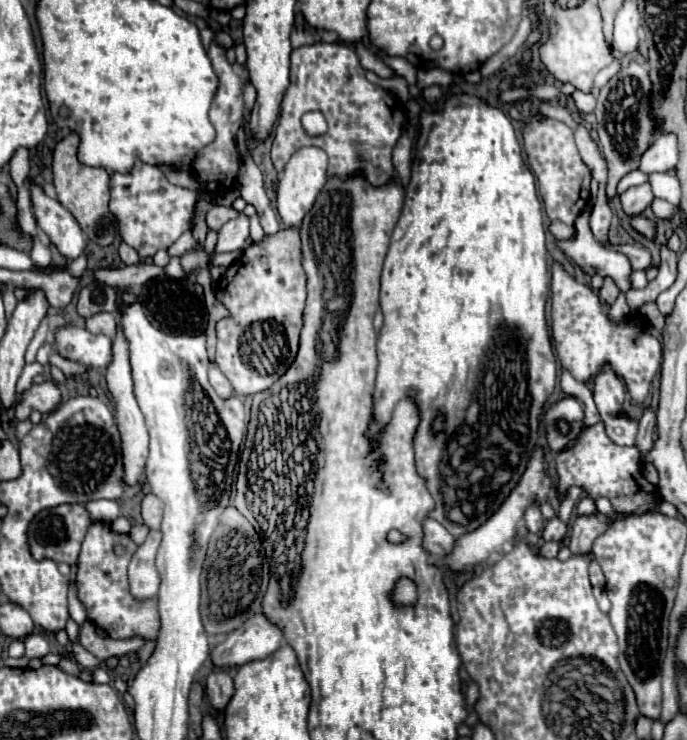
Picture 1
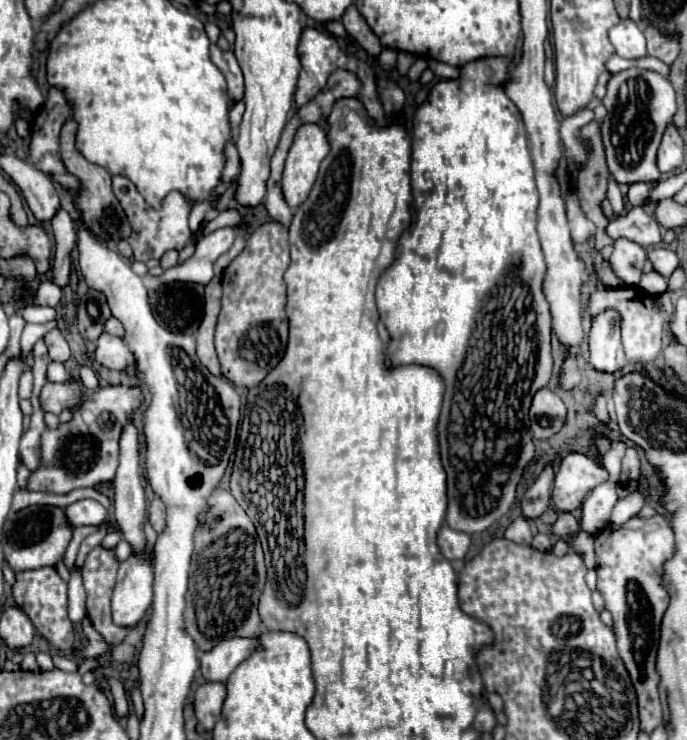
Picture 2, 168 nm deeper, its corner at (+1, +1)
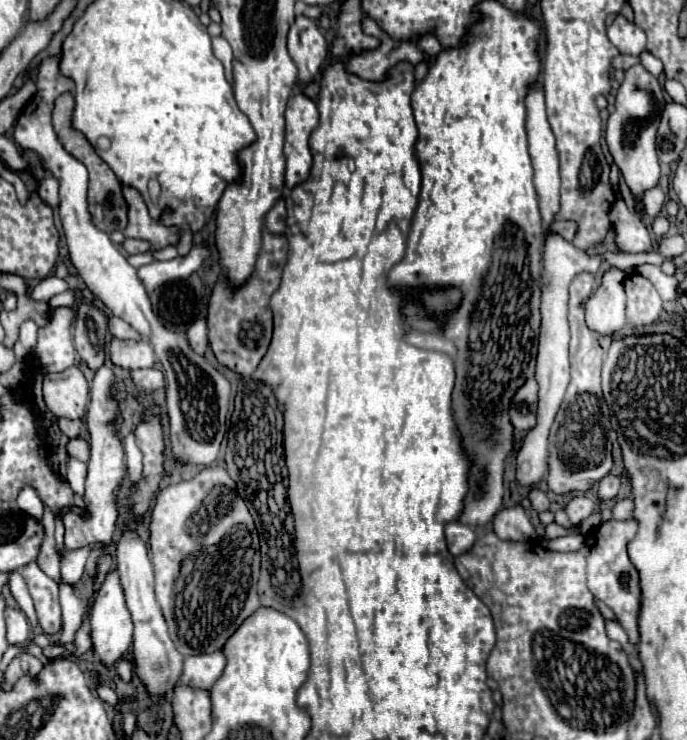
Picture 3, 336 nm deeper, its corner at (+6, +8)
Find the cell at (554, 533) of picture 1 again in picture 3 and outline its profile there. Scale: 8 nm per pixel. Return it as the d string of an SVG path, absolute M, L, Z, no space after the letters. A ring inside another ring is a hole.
M588 496L572 498L572 500L566 504L568 520L570 520L572 524L580 524L584 518L588 518L588 516L592 514L592 508L594 508L592 498L588 498Z

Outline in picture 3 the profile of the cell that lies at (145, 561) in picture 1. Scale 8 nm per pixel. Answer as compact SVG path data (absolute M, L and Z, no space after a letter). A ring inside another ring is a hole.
M110 570L110 574L106 576L98 598L90 610L90 626L92 626L92 640L94 640L94 652L100 656L100 660L106 666L116 664L126 650L130 648L132 642L132 630L134 630L134 622L132 622L132 614L126 606L126 596L124 596L124 588L120 584L120 574L118 570Z

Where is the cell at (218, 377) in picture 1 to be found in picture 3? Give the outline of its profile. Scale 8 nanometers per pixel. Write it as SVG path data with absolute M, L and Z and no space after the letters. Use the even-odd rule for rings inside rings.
M198 318L190 328L188 328L188 342L192 346L192 350L200 356L204 356L204 352L208 350L208 330L206 330L206 318Z

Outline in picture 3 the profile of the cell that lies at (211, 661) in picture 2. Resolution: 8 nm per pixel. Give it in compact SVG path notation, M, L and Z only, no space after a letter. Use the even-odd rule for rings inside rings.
M220 650L212 654L198 654L188 656L184 660L184 672L180 678L180 684L192 684L196 688L212 688L212 684L220 678L226 666L226 656Z

